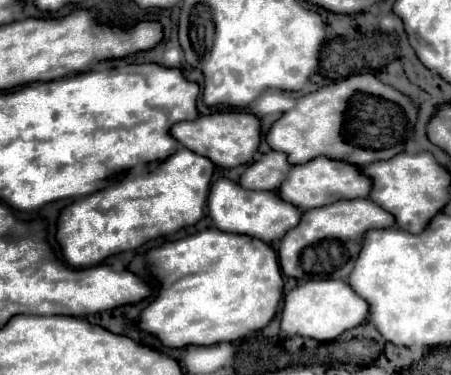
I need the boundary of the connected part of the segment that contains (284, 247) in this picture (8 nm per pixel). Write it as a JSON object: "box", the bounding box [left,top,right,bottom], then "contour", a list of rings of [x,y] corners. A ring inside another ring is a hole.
{"box":[279,198,395,282],"contour":[[[369,198],[359,200],[339,200],[323,208],[311,208],[303,212],[299,228],[287,232],[279,248],[279,264],[283,274],[297,278],[299,282],[309,280],[345,280],[353,268],[345,268],[359,258],[363,248],[363,238],[373,228],[395,226],[395,216]]]}

